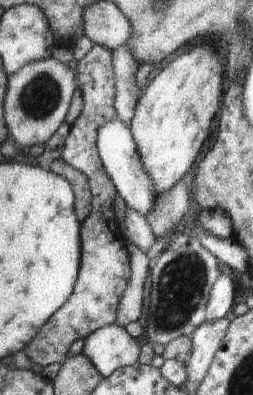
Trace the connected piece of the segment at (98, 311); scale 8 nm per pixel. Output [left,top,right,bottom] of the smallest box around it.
[24,44,130,367]

